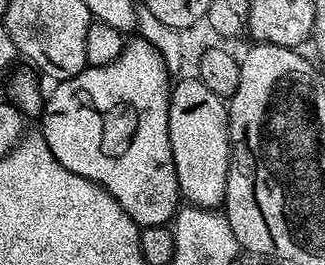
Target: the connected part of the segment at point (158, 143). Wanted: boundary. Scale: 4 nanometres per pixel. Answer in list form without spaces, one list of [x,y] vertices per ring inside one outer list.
[[[140,37],[130,38],[126,42],[125,48],[119,53],[119,57],[115,57],[115,61],[111,61],[102,67],[86,66],[85,70],[78,73],[75,77],[62,79],[54,87],[57,88],[51,93],[48,92],[47,98],[44,100],[44,108],[39,115],[39,119],[41,119],[39,133],[47,141],[51,153],[55,153],[55,161],[59,161],[59,165],[63,165],[63,169],[67,169],[79,177],[87,177],[92,183],[98,183],[107,193],[111,193],[111,197],[115,197],[115,201],[127,213],[127,217],[131,217],[131,221],[137,223],[138,228],[150,227],[151,225],[166,226],[179,210],[181,190],[177,184],[175,161],[173,160],[171,141],[169,140],[171,73],[165,67],[161,54],[147,40]]]

